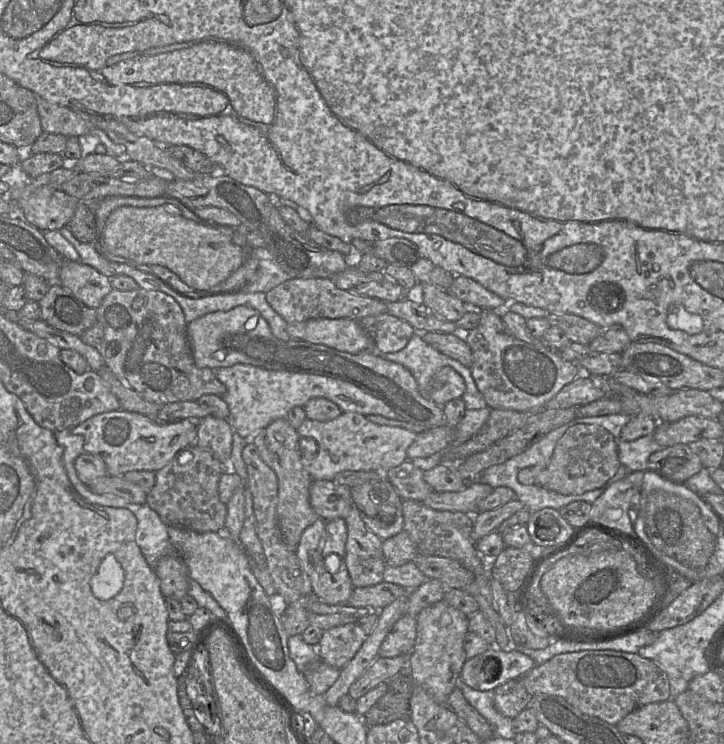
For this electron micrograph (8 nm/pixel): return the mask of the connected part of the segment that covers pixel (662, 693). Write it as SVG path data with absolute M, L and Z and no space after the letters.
M583 650L559 654L536 665L519 679L531 696L547 694L561 697L581 712L612 725L643 705L670 699L667 674L652 660L637 653Z

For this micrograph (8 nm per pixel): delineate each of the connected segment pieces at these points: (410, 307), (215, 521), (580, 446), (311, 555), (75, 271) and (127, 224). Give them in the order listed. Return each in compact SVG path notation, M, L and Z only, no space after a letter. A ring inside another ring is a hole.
M406 297L385 303L387 313L408 322L416 332L459 333L454 322L436 316L424 304L417 304Z
M192 444L180 450L156 472L156 482L147 492L146 504L159 514L167 526L200 533L219 532L225 527L227 506L219 499L219 481L227 470L209 451Z
M577 424L569 427L556 442L546 467L528 467L518 472L523 485L537 485L563 495L579 495L603 487L615 476L621 463L614 436L597 425Z
M322 518L307 527L299 542L296 554L303 569L301 595L312 595L311 575L318 564L324 559L322 548L324 544L326 521Z
M65 260L58 282L90 308L97 309L113 289L110 279L94 267L80 261Z
M122 206L106 220L102 246L114 255L139 264L158 264L177 274L191 288L210 289L228 278L248 258L251 248L234 228L213 222L195 222L172 214L163 206Z

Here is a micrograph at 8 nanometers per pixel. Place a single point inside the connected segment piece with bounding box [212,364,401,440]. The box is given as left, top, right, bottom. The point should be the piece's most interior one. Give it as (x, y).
(255, 396)

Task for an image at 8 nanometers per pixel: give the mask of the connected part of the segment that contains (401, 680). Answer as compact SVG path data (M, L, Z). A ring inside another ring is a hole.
M397 675L385 681L387 687L382 696L362 717L367 727L410 720L410 699L415 683L409 675Z

